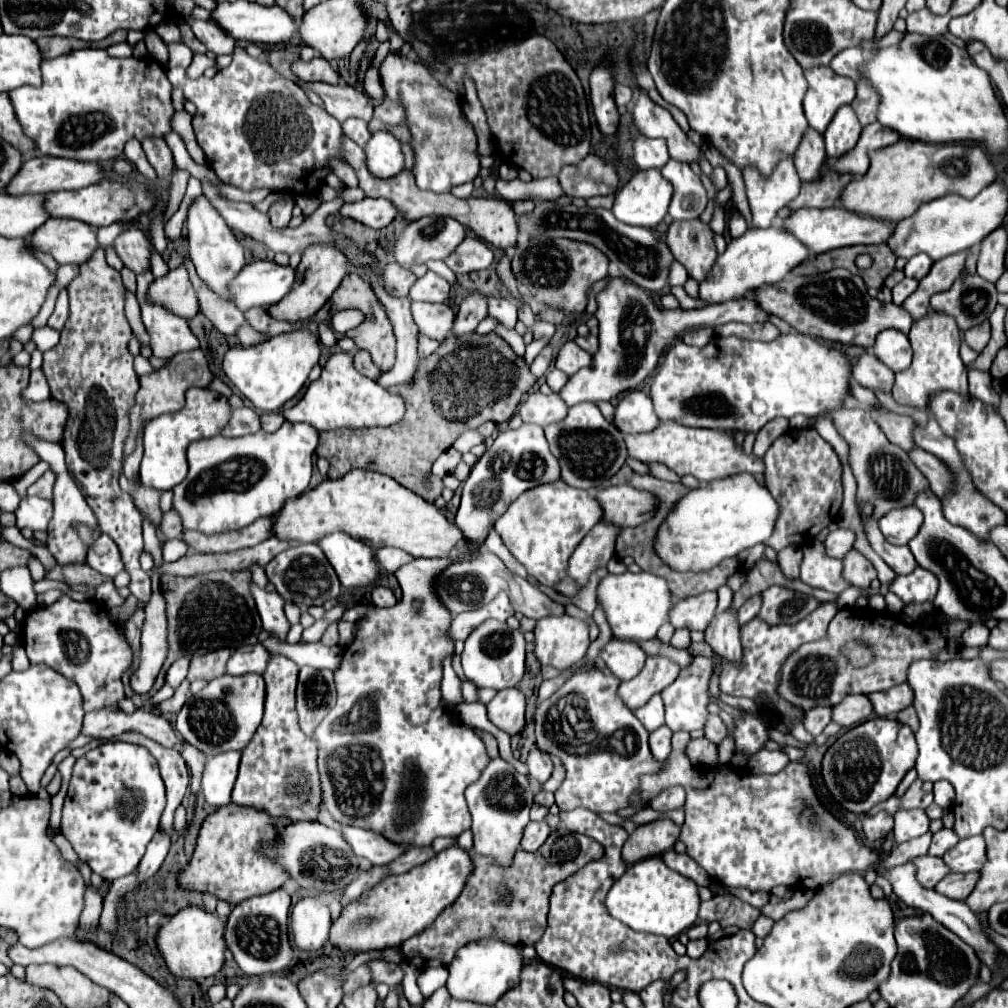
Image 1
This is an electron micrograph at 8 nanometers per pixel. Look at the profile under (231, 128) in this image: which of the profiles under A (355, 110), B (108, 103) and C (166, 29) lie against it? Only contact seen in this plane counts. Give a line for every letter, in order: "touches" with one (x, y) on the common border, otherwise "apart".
A: touches (330, 115)
B: touches (168, 78)
C: touches (175, 43)

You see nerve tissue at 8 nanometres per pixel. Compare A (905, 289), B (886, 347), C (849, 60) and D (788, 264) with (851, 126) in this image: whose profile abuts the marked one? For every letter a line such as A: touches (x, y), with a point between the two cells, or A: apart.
A: apart
B: apart
C: apart
D: apart

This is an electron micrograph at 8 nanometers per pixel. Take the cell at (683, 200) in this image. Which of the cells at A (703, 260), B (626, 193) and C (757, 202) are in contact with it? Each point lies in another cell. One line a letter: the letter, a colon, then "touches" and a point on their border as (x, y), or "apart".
A: touches (684, 219)
B: touches (672, 190)
C: apart

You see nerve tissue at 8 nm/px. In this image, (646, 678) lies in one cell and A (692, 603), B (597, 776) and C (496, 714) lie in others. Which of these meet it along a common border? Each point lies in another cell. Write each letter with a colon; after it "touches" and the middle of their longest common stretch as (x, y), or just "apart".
A: apart
B: touches (621, 698)
C: apart

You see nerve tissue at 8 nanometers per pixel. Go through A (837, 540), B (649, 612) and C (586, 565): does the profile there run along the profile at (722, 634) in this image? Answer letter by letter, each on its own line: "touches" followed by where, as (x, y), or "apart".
A: apart
B: apart
C: apart

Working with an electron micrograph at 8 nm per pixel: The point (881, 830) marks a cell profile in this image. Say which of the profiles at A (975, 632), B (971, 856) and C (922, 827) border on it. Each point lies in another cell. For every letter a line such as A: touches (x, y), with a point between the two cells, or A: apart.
A: apart
B: apart
C: touches (893, 823)

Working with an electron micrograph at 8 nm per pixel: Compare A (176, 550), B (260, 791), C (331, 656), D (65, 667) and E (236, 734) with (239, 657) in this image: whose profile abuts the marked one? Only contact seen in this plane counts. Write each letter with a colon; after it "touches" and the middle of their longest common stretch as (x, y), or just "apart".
A: apart
B: touches (267, 664)
C: touches (265, 648)
D: apart
E: touches (243, 674)

